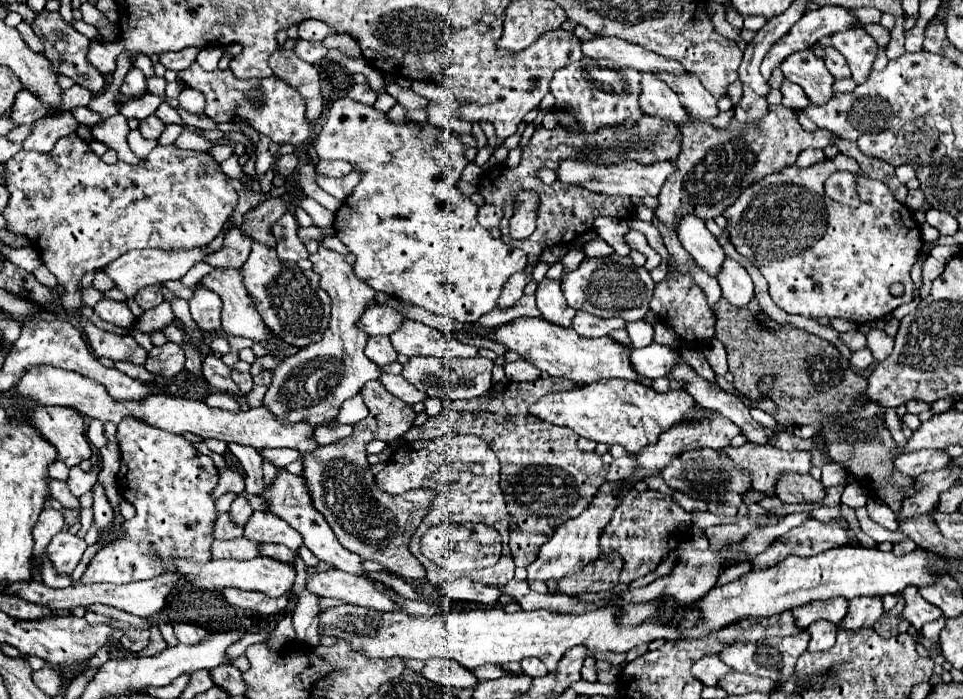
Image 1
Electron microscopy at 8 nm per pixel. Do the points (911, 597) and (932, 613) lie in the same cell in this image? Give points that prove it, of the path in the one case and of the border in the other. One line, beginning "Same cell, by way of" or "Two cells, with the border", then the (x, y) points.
Same cell, by way of (927, 615)

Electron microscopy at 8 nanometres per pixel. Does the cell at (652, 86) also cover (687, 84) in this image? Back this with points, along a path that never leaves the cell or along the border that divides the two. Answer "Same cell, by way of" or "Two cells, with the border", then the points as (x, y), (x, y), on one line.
Two cells, with the border (656, 73), (659, 80), (666, 82), (667, 86), (670, 86), (671, 90), (674, 90), (679, 95), (684, 109), (687, 109), (688, 112)

